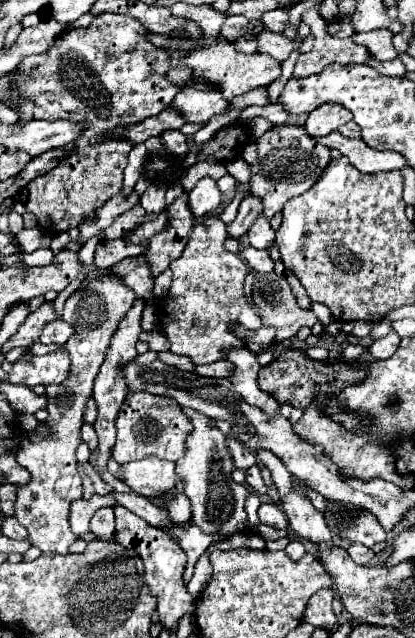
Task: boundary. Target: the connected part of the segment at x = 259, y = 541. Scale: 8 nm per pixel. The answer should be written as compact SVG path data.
M236 533L233 537L228 538L228 540L212 545L212 548L208 548L208 554L212 550L231 550L240 547L264 550L266 549L266 541L255 534Z

